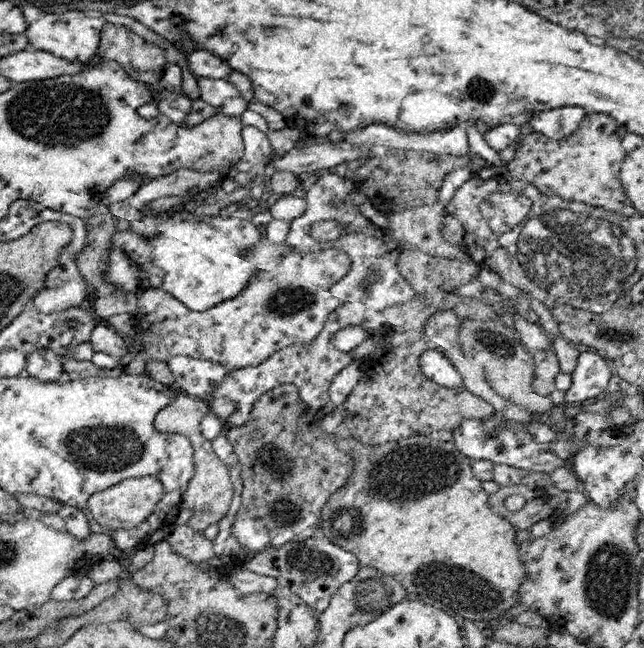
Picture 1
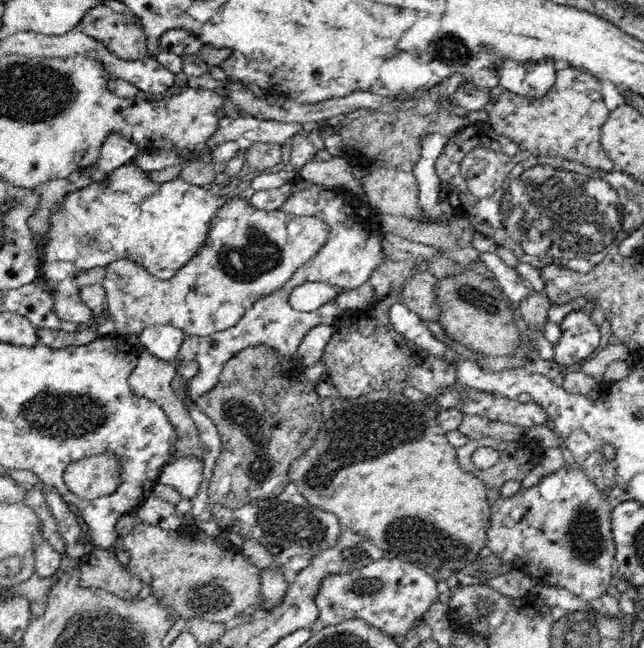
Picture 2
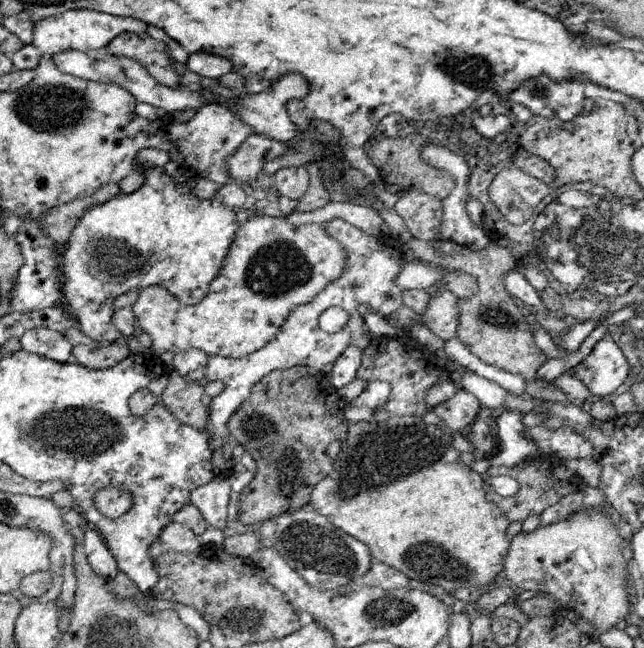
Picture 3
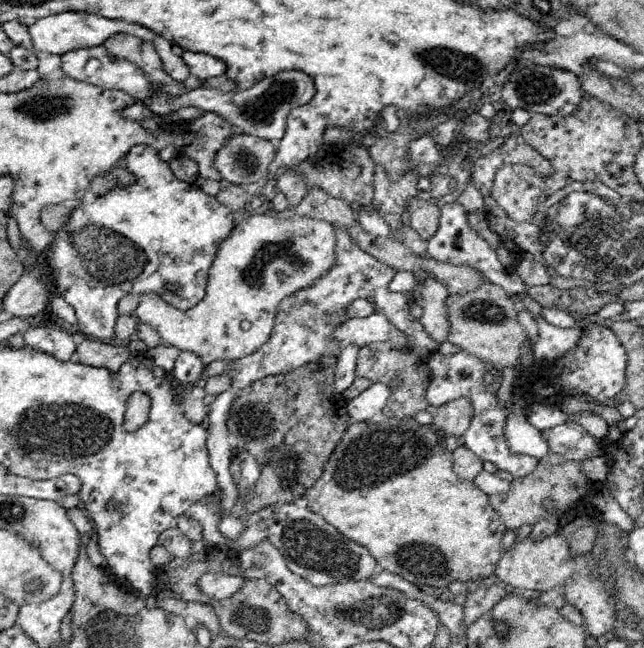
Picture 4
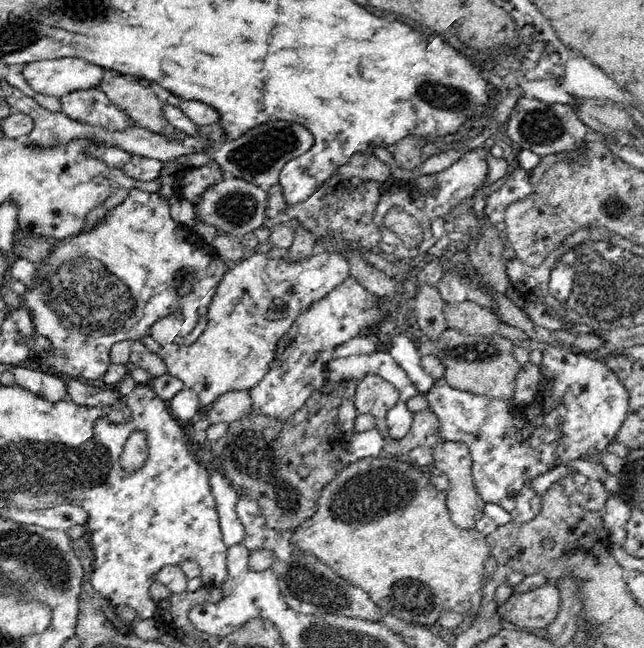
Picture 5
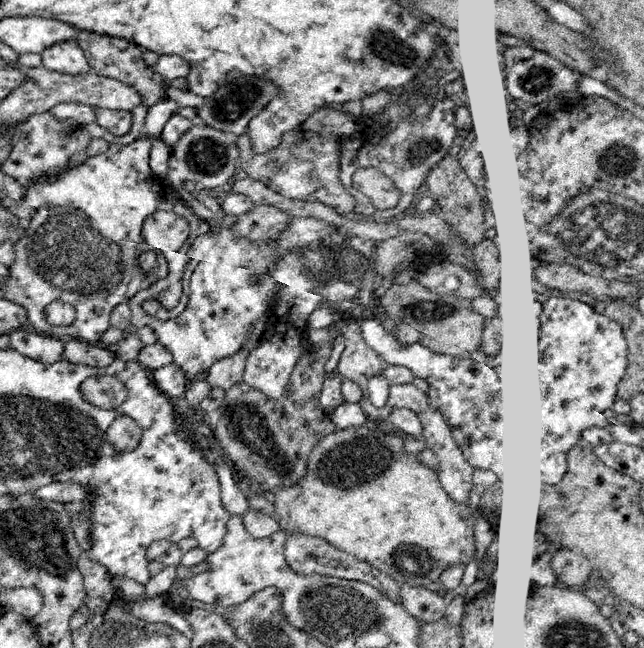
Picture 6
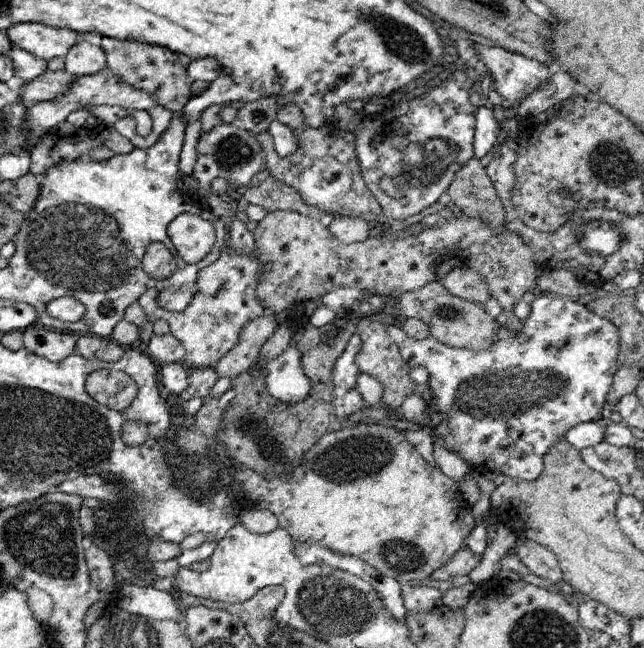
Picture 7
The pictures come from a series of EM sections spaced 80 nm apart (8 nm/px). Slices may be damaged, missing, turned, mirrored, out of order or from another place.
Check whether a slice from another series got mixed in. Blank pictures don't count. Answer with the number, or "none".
none

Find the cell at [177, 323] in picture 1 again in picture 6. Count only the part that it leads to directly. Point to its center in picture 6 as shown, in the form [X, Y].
[233, 288]

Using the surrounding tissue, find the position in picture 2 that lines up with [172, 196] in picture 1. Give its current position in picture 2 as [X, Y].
[154, 171]

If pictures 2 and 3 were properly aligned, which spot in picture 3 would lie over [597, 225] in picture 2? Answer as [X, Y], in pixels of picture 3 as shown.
[628, 253]

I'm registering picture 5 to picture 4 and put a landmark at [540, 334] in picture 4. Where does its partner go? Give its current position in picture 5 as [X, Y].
[544, 376]

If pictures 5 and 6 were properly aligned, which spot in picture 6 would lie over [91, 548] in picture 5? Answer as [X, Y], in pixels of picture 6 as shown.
[84, 522]

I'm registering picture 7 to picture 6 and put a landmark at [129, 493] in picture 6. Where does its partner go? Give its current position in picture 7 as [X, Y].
[136, 489]

